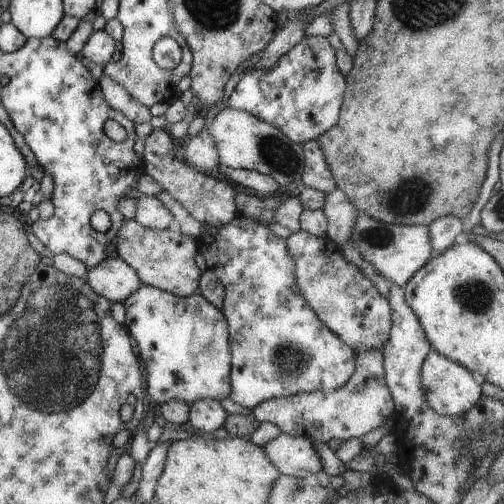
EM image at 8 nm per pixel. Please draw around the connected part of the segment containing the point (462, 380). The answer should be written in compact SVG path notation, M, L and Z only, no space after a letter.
M432 350L426 355L421 366L421 385L428 406L435 410L436 414L447 417L465 415L483 397L482 387L474 380L472 372Z

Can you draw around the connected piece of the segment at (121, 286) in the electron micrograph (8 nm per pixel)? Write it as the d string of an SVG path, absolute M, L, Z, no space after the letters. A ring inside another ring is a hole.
M108 257L100 264L87 269L86 281L97 295L107 298L111 303L123 303L143 284L138 273L120 257Z

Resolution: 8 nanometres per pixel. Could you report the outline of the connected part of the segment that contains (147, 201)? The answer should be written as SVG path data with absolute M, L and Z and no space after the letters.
M135 194L138 198L136 222L151 229L178 228L170 210L153 195Z

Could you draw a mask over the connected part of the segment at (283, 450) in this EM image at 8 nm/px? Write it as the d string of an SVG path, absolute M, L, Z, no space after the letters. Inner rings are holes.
M281 432L263 449L282 475L310 479L323 469L322 456L316 451L309 436L295 437Z

